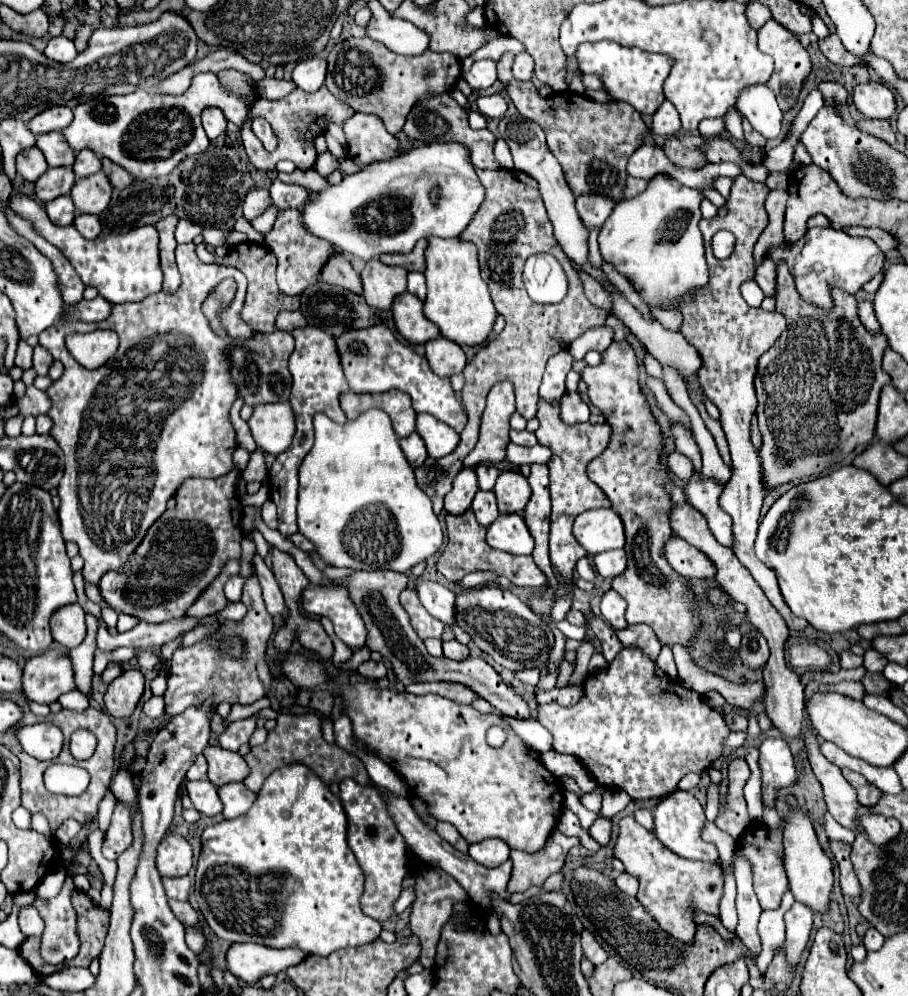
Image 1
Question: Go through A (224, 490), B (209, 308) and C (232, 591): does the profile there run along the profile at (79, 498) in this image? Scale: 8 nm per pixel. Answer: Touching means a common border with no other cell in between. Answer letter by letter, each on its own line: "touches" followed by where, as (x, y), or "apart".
A: touches (134, 549)
B: touches (205, 300)
C: apart

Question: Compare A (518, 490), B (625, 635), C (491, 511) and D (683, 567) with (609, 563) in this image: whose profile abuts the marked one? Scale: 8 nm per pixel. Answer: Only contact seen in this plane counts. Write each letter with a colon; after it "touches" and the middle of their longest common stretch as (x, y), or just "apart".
A: apart
B: apart
C: apart
D: apart

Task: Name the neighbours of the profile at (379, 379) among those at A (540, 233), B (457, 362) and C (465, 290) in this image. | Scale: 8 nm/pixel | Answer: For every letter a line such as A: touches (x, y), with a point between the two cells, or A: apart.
A: touches (465, 411)
B: touches (433, 371)
C: apart

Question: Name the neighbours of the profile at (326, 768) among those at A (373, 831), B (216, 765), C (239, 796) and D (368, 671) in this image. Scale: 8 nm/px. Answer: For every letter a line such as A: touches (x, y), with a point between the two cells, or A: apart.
A: touches (354, 780)
B: touches (248, 768)
C: touches (248, 788)
D: apart

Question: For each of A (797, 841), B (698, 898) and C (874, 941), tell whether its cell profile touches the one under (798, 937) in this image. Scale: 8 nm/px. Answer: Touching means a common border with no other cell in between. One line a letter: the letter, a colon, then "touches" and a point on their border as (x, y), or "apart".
A: touches (806, 904)
B: apart
C: apart

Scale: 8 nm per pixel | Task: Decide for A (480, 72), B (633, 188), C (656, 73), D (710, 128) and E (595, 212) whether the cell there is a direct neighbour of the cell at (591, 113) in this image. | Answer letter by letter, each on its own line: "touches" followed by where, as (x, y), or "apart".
A: touches (496, 69)
B: touches (624, 186)
C: touches (631, 105)
D: apart
E: touches (600, 194)

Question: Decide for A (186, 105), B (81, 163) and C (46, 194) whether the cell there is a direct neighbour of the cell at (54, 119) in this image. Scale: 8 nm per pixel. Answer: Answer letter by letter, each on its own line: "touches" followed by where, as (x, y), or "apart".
A: touches (70, 121)
B: apart
C: apart

